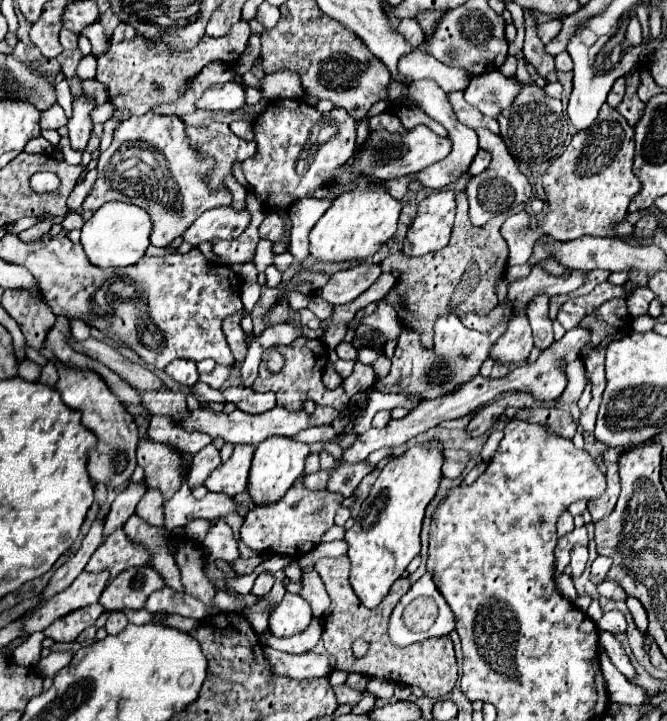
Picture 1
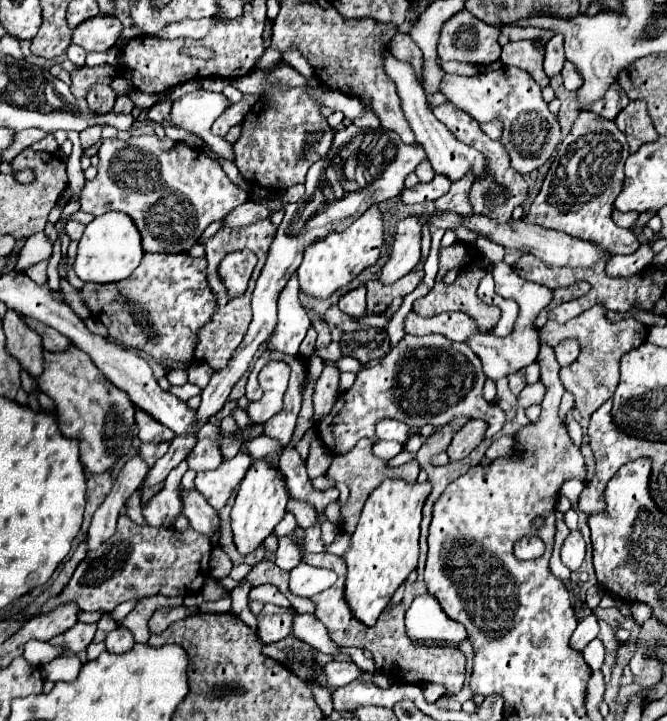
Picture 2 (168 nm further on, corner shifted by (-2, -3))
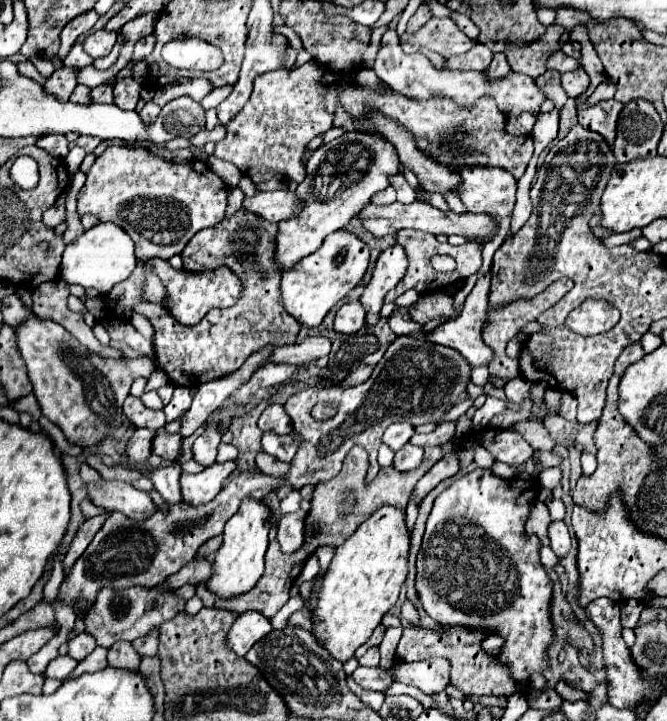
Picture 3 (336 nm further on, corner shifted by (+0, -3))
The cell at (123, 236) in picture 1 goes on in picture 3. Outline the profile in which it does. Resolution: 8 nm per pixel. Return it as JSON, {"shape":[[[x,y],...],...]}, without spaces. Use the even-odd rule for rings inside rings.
{"shape":[[[99,223],[65,247],[61,261],[61,279],[67,285],[81,285],[85,289],[93,287],[99,291],[99,295],[107,295],[113,285],[125,281],[133,273],[135,265],[137,259],[129,235],[125,235],[125,231],[121,231],[113,223]]]}

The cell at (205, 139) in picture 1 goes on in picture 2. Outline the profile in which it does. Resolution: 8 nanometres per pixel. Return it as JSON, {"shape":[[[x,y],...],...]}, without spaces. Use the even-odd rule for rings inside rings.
{"shape":[[[245,95],[241,103],[231,105],[231,107],[213,123],[211,133],[213,133],[213,135],[219,135],[219,137],[225,137],[227,131],[229,131],[233,125],[237,125],[237,123],[243,121],[243,117],[247,115],[247,111],[251,109],[251,103],[255,103],[257,99],[259,99],[259,95]]]}

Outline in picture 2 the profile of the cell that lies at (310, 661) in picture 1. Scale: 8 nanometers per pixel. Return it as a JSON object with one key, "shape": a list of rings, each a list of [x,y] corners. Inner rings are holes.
{"shape":[[[331,661],[331,663],[323,665],[323,673],[325,673],[327,685],[331,689],[343,687],[361,675],[359,667],[353,661]]]}

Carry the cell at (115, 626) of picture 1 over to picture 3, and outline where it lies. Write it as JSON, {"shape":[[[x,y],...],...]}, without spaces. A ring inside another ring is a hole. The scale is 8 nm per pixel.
{"shape":[[[117,643],[117,647],[109,649],[109,667],[139,671],[139,663],[141,659],[129,643]]]}

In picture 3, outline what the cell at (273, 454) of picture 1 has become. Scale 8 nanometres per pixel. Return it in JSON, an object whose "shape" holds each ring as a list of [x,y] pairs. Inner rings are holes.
{"shape":[[[257,501],[257,503],[243,503],[237,515],[233,515],[227,521],[223,533],[223,545],[219,547],[219,551],[215,553],[215,561],[211,563],[211,577],[203,581],[211,593],[215,593],[221,599],[231,599],[255,587],[255,583],[263,575],[263,555],[269,543],[267,519],[269,519],[269,507]]]}

